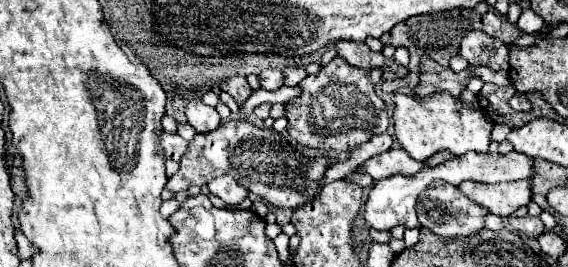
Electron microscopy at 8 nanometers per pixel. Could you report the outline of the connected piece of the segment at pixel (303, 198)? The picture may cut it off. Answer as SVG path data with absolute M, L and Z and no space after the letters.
M230 120L218 130L196 134L180 162L180 170L168 180L166 188L172 192L188 190L190 186L204 186L216 176L232 176L248 192L268 200L278 208L298 208L318 196L326 170L336 164L330 156L304 156L284 138L284 134L268 128L258 128L246 120Z

